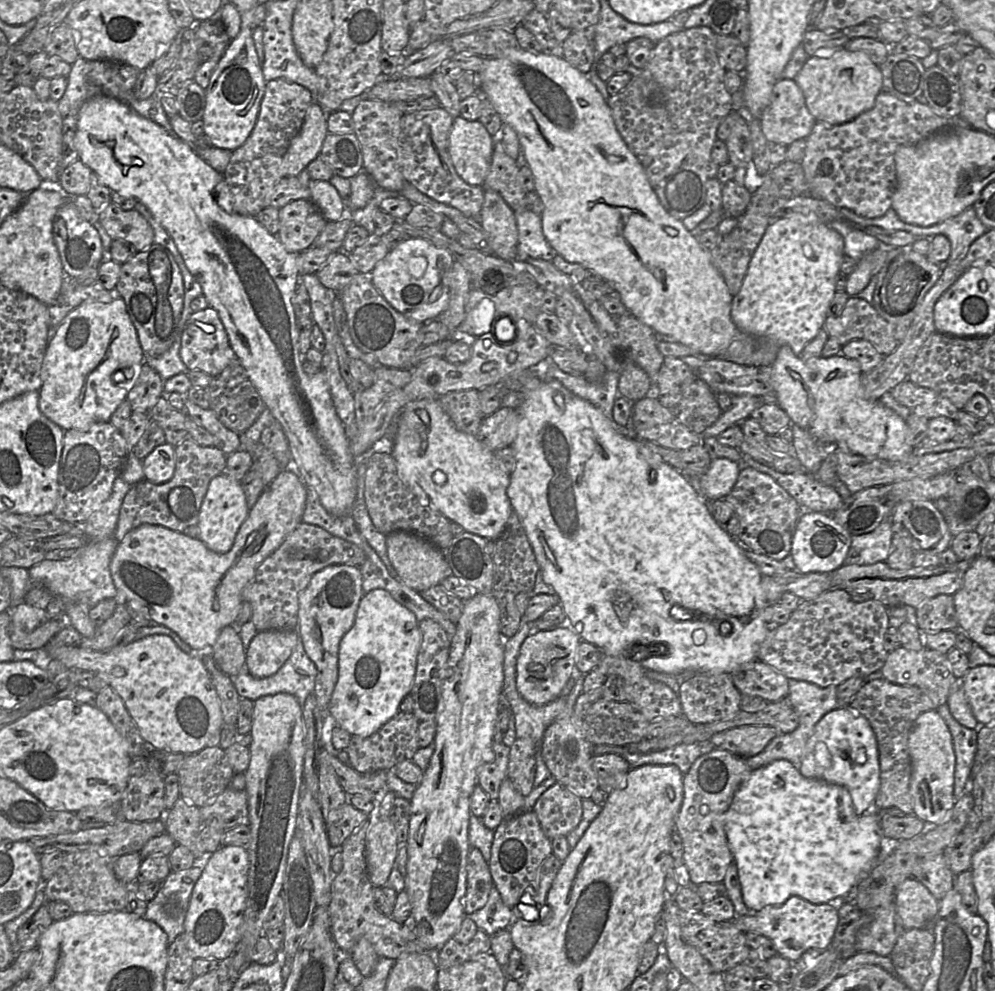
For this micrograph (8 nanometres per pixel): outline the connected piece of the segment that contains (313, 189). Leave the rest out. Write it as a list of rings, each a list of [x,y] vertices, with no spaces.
[[[311,180],[309,184],[311,201],[327,221],[338,221],[346,214],[345,201],[329,181]]]

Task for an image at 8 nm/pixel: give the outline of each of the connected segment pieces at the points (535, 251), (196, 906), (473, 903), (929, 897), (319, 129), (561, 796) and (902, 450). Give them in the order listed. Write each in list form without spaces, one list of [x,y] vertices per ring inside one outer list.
[[[526,208],[514,211],[514,216],[517,226],[516,259],[534,258],[552,261],[557,253],[543,234],[540,215]]]
[[[220,846],[210,854],[192,889],[184,920],[186,945],[193,959],[215,957],[223,960],[233,951],[240,938],[244,921],[248,869],[248,853],[244,846]]]
[[[470,847],[466,864],[466,893],[463,899],[466,915],[486,905],[493,887],[488,862],[479,849]]]
[[[907,878],[895,890],[895,907],[905,930],[930,927],[935,920],[939,901],[918,880]]]
[[[316,101],[308,107],[301,129],[284,155],[284,176],[298,176],[319,156],[323,141],[329,133],[327,116]]]
[[[556,782],[536,801],[533,811],[548,839],[567,836],[582,819],[582,798]]]
[[[785,345],[780,347],[775,361],[767,369],[772,393],[777,399],[778,406],[788,415],[791,424],[806,430],[819,443],[837,444],[842,451],[889,461],[899,461],[911,454],[913,448],[908,444],[906,420],[879,400],[871,401],[864,397],[861,384],[862,370],[857,359],[835,355],[802,361],[789,346]]]

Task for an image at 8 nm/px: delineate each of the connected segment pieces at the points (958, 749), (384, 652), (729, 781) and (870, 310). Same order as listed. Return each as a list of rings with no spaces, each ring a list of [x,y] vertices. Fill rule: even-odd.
[[[946,703],[940,705],[937,712],[946,722],[952,736],[955,753],[953,796],[957,800],[971,784],[971,769],[977,750],[977,730],[961,725],[952,716]]]
[[[384,589],[365,593],[359,603],[351,629],[339,645],[339,675],[332,694],[329,711],[335,724],[351,735],[369,737],[399,712],[402,700],[411,693],[415,679],[421,634],[415,614],[397,602]]]
[[[714,748],[700,756],[684,775],[683,800],[675,818],[675,829],[683,842],[683,859],[690,873],[692,886],[701,883],[720,883],[733,862],[725,832],[725,813],[734,795],[752,770],[745,758],[727,750]]]
[[[855,296],[847,299],[839,316],[827,316],[822,329],[827,332],[829,337],[837,339],[841,346],[851,340],[867,340],[883,355],[892,353],[899,344],[894,337],[894,325],[881,317],[869,302]]]

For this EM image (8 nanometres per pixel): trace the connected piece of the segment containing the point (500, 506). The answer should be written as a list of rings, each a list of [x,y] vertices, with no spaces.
[[[425,398],[421,400],[411,401],[400,410],[400,412],[396,415],[396,431],[392,441],[390,454],[395,460],[399,477],[415,494],[422,505],[436,509],[451,522],[455,522],[462,526],[465,531],[479,535],[492,542],[498,539],[504,532],[509,517],[512,513],[514,513],[512,505],[506,493],[507,487],[509,485],[510,474],[504,470],[502,463],[496,458],[494,452],[482,444],[476,436],[459,431],[454,426],[449,416],[441,407],[438,398]]]

